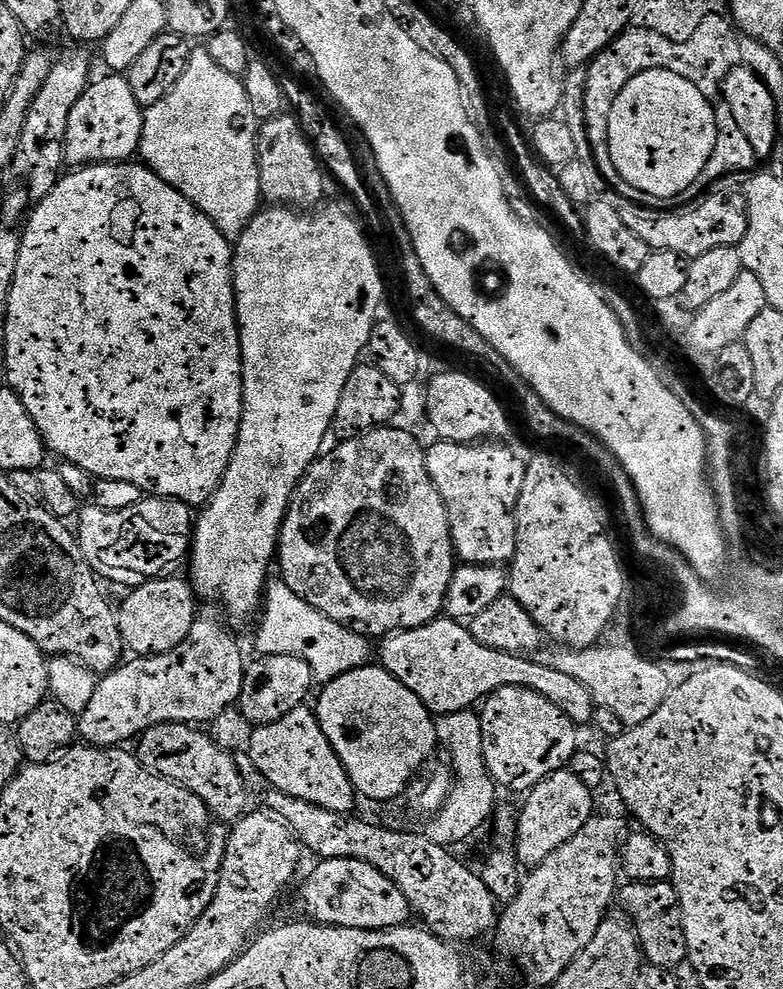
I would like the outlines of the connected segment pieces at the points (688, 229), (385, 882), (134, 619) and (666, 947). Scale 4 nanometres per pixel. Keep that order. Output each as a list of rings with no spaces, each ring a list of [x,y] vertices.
[[[743,191],[714,192],[700,195],[696,200],[672,209],[650,209],[630,202],[624,197],[611,197],[614,211],[629,230],[634,230],[650,250],[673,252],[685,258],[701,256],[706,250],[735,248],[746,238],[748,229],[748,197]]]
[[[358,859],[320,860],[302,886],[302,904],[315,923],[350,929],[403,927],[412,916],[408,899],[397,884],[376,867]]]
[[[164,574],[159,578],[148,578],[118,604],[116,621],[118,630],[124,639],[125,649],[129,653],[141,656],[166,654],[178,646],[194,626],[198,609],[193,585],[187,579],[179,580],[173,574]]]
[[[628,882],[619,889],[618,904],[634,925],[643,959],[653,968],[674,970],[688,958],[686,930],[682,926],[680,899],[668,882]]]

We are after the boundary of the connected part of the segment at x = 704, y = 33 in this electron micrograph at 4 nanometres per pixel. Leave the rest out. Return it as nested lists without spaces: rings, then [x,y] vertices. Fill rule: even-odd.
[[[712,16],[712,20],[704,20],[704,24],[700,24],[700,32],[696,32],[696,40],[692,40],[692,44],[671,42],[665,35],[642,26],[630,26],[622,33],[625,36],[648,36],[648,40],[640,40],[640,48],[648,48],[648,44],[652,44],[652,67],[665,69],[670,73],[678,74],[679,77],[686,78],[709,98],[719,95],[727,74],[737,65],[739,60],[736,59],[739,58],[742,48],[744,48],[742,42],[734,41],[723,18],[716,20],[716,16]]]

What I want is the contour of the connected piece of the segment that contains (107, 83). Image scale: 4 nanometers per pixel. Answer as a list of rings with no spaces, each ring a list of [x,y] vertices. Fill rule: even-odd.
[[[105,75],[101,80],[93,79],[82,98],[74,102],[74,110],[70,110],[64,139],[64,163],[69,169],[87,168],[89,164],[128,162],[139,153],[144,108],[138,98],[134,98],[127,75]]]

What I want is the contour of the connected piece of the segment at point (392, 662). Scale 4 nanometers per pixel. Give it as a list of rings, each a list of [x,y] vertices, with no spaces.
[[[437,618],[417,628],[395,633],[381,644],[384,645],[380,650],[378,648],[378,658],[380,654],[382,667],[398,678],[398,682],[410,689],[437,717],[447,716],[450,712],[469,711],[491,692],[506,686],[529,688],[542,694],[580,726],[587,725],[597,710],[590,690],[577,678],[542,666],[531,655],[499,652],[490,646],[482,646],[482,642],[474,638],[471,627],[458,620]]]

